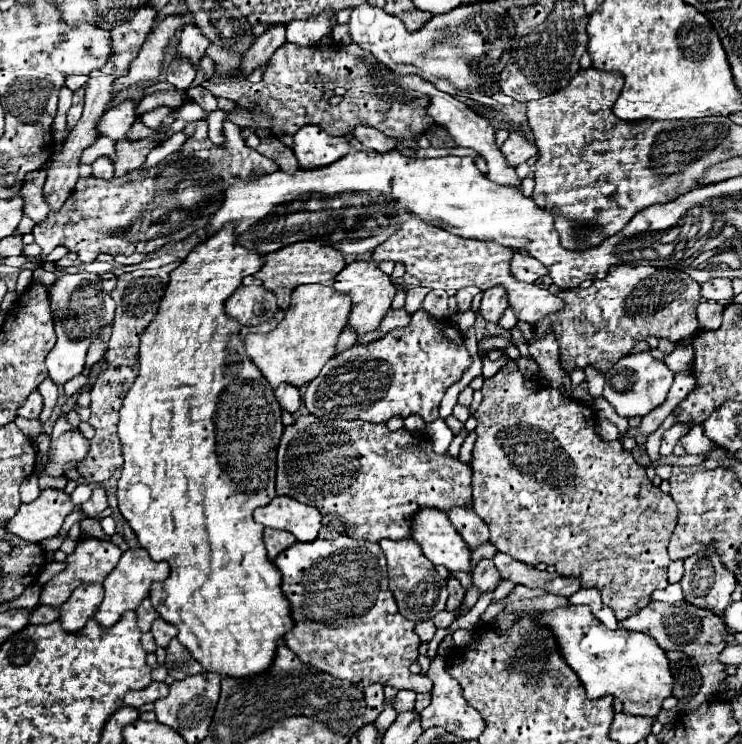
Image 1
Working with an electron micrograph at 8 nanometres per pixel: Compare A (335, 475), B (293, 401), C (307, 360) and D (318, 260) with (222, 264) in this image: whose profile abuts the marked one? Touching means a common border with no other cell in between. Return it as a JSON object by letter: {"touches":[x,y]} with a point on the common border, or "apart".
{"A":{"touches":[276,461]},"B":{"touches":[277,400]},"C":{"touches":[255,365]},"D":{"touches":[260,266]}}

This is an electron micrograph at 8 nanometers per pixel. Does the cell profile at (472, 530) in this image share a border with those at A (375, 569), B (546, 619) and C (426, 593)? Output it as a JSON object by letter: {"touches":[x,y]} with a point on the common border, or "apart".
{"A":"apart","B":"apart","C":"apart"}

